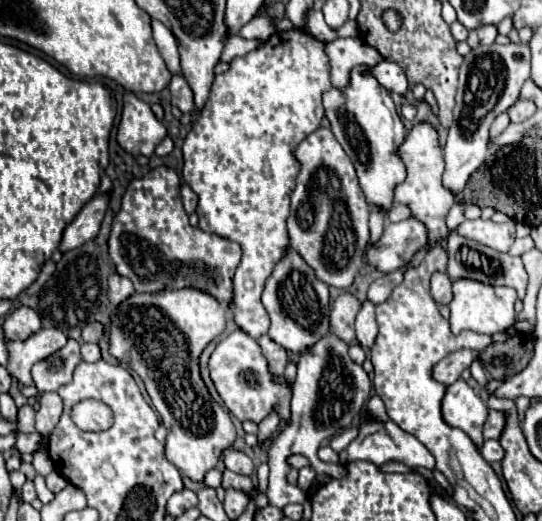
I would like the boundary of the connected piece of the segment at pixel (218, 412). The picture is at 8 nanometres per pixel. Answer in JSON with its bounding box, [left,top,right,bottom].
[110,287,236,483]

